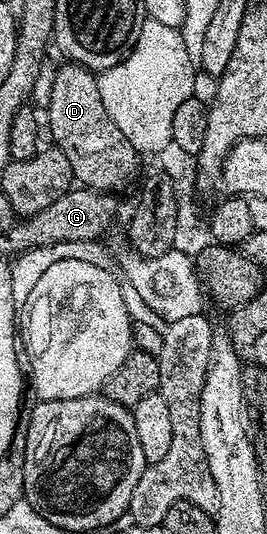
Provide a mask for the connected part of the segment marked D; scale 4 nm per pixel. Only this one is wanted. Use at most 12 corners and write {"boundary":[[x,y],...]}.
{"boundary":[[83,64],[54,72],[53,147],[83,189],[118,194],[139,149]]}

